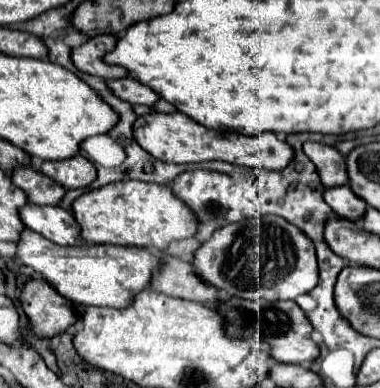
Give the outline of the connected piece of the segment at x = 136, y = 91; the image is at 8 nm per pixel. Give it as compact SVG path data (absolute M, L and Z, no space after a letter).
M132 76L120 78L120 80L108 80L108 86L114 90L114 94L118 94L118 98L130 102L130 104L146 104L146 106L154 106L160 96L150 90L146 84L138 82Z

